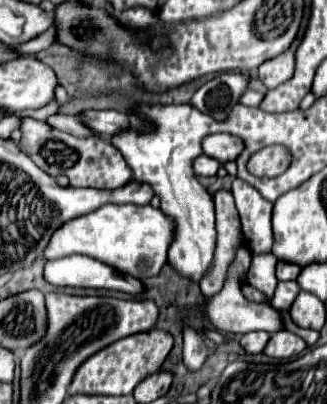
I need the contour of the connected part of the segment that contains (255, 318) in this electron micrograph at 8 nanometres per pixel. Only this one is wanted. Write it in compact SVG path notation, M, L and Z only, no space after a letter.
M241 244L235 252L233 262L229 264L225 286L223 286L221 294L215 294L205 302L205 312L209 314L209 318L217 330L225 330L225 332L233 332L233 334L245 334L245 332L255 332L255 330L265 330L265 332L273 334L273 332L285 330L285 324L283 324L279 310L273 310L269 304L253 304L253 302L245 300L241 294L237 294L237 288L235 288L237 286L237 274L247 272L249 260L251 260L251 252L245 248L245 244Z

